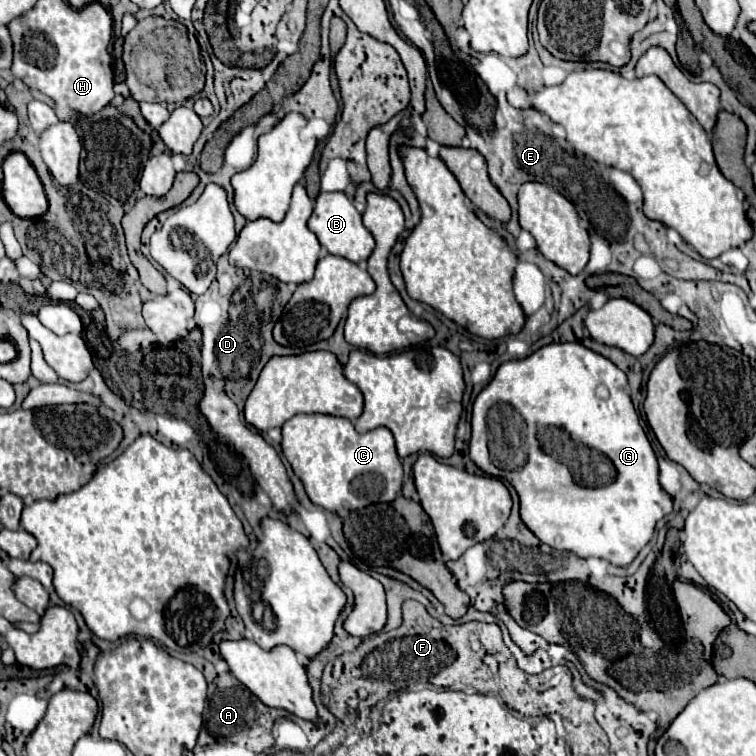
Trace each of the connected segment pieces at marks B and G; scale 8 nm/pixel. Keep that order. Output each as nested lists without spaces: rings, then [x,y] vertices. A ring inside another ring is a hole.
[[[321,192],[319,194],[319,198],[315,200],[315,210],[309,218],[309,228],[319,238],[321,246],[329,254],[341,256],[341,258],[355,262],[355,264],[365,262],[375,248],[375,240],[373,240],[371,232],[363,226],[361,214],[355,210],[351,198],[347,198],[343,192],[333,192],[333,194]]]
[[[563,342],[563,344],[549,344],[533,352],[531,356],[523,360],[509,360],[499,366],[493,380],[479,392],[479,396],[473,402],[473,436],[469,442],[471,460],[489,476],[507,480],[513,484],[513,488],[519,494],[521,500],[521,518],[525,526],[543,542],[549,544],[555,550],[573,552],[579,558],[603,558],[609,560],[615,566],[629,566],[635,556],[649,544],[655,532],[655,524],[673,510],[673,500],[667,492],[663,492],[659,484],[659,466],[657,456],[645,436],[645,430],[639,422],[639,416],[635,412],[635,406],[625,392],[627,376],[623,370],[619,370],[611,360],[603,358],[601,354],[591,352],[589,348],[577,344],[577,342]],[[603,384],[609,390],[609,398],[597,396],[597,386]],[[505,402],[511,404],[523,418],[523,426],[527,426],[527,438],[529,438],[529,456],[527,464],[521,470],[501,470],[497,468],[489,458],[487,448],[487,412],[491,406]],[[539,440],[543,442],[543,448],[547,456],[555,456],[555,460],[563,462],[541,462],[541,448]]]

